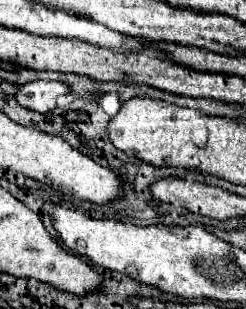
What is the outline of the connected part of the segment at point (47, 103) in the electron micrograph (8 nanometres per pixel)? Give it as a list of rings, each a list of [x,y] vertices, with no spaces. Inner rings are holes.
[[[35,80],[29,84],[23,84],[17,92],[17,102],[25,108],[33,108],[39,114],[47,114],[55,110],[57,98],[71,92],[71,86],[67,82],[55,82],[55,80]]]

